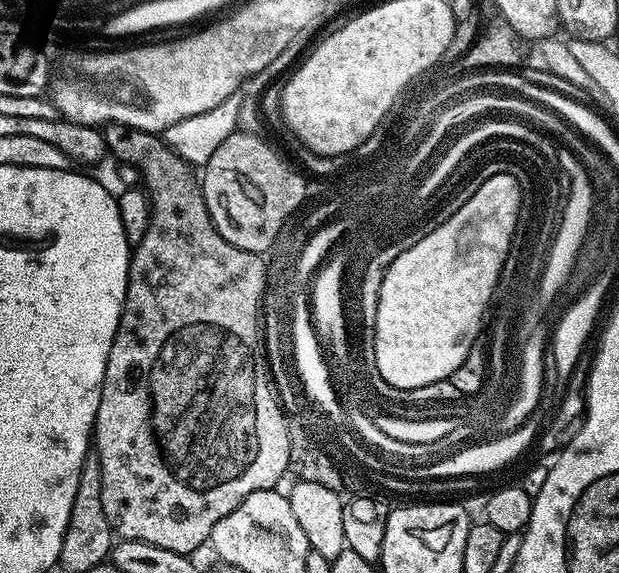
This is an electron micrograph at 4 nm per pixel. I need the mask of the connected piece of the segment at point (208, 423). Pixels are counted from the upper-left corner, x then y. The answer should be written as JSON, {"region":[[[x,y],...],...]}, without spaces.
{"region":[[[107,124],[102,129],[108,153],[117,162],[137,165],[142,172],[142,181],[150,198],[152,219],[143,239],[131,250],[128,263],[128,290],[124,300],[124,310],[120,316],[120,326],[110,347],[110,359],[106,363],[106,375],[102,383],[102,395],[98,403],[98,415],[94,426],[94,447],[101,459],[102,508],[106,519],[117,538],[125,541],[154,543],[154,547],[166,547],[166,551],[195,554],[200,544],[207,542],[214,531],[218,519],[226,519],[254,491],[274,489],[278,479],[289,472],[290,435],[285,408],[278,398],[278,388],[273,381],[272,369],[262,344],[261,311],[244,311],[244,303],[252,303],[256,289],[244,289],[244,271],[250,267],[266,267],[263,256],[256,263],[246,259],[244,251],[226,243],[210,219],[210,211],[204,202],[201,186],[192,178],[193,170],[181,160],[179,154],[165,144],[155,133],[147,133],[129,125]]]}

